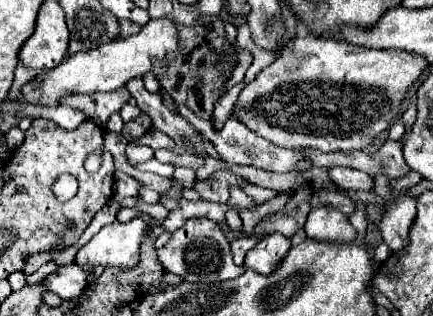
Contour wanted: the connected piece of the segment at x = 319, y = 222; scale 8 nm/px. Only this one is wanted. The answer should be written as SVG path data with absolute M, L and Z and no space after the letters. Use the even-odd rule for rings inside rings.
M315 208L309 212L305 222L307 238L315 238L317 242L335 242L335 244L351 244L355 242L355 228L349 218L335 208Z

